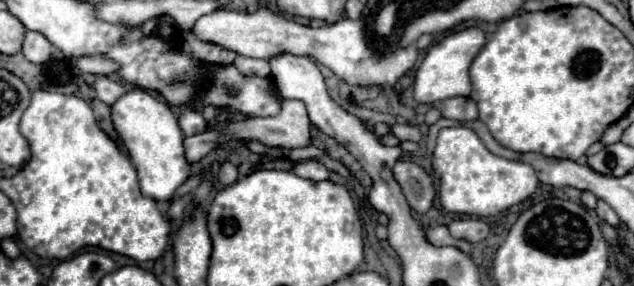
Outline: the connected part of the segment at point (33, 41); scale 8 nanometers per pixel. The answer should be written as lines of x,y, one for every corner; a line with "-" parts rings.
26,32
24,44
22,44
22,54
30,62
34,62
34,64
48,62
50,50
52,50
52,44
46,40
46,36
42,36
40,32

